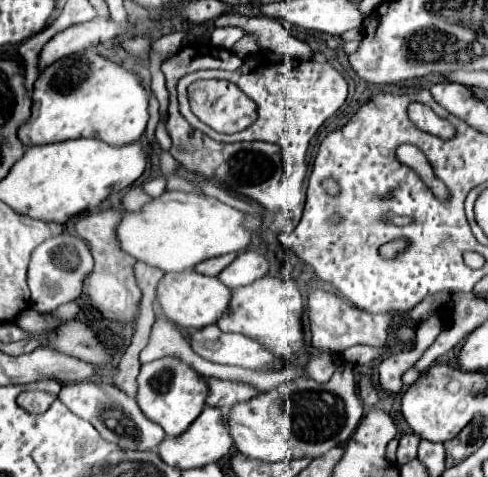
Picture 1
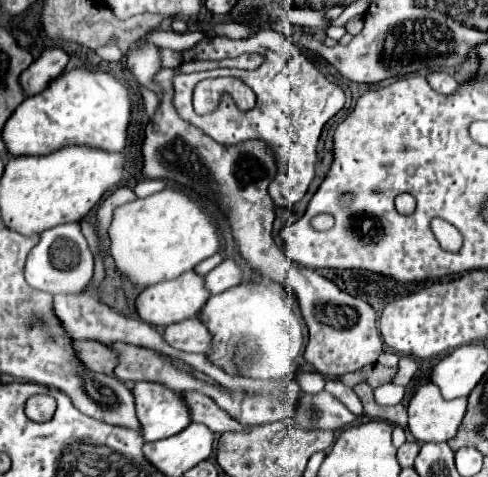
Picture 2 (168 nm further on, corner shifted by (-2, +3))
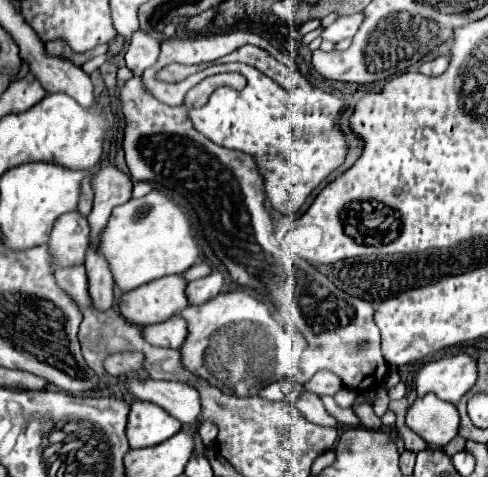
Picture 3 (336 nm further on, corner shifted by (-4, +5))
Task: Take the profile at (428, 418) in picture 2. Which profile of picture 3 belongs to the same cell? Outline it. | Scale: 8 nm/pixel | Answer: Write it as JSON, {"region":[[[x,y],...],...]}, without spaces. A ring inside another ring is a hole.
{"region":[[[429,394],[413,402],[413,406],[407,410],[405,424],[429,446],[443,448],[457,436],[459,416],[453,404]]]}

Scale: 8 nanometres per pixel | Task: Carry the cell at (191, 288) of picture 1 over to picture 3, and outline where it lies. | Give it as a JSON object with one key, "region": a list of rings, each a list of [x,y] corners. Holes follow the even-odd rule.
{"region":[[[165,276],[141,288],[125,292],[119,300],[121,314],[137,326],[165,322],[169,316],[189,306],[183,276]]]}

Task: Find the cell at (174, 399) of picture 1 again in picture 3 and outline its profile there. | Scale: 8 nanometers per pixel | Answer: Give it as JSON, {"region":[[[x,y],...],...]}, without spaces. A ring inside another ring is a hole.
{"region":[[[135,400],[131,404],[129,420],[127,420],[127,440],[131,448],[147,448],[161,444],[181,430],[181,422],[169,416],[163,408]]]}

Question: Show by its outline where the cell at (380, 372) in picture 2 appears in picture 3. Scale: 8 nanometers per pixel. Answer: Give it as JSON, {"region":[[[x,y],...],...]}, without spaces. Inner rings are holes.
{"region":[[[317,372],[309,382],[305,382],[305,388],[309,388],[309,392],[317,396],[325,396],[325,394],[333,396],[339,390],[339,378],[333,376],[331,372]]]}

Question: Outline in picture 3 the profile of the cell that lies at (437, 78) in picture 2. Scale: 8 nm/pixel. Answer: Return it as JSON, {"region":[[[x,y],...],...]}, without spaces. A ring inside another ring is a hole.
{"region":[[[439,56],[439,58],[435,58],[435,60],[423,62],[423,64],[419,66],[419,72],[421,72],[421,74],[427,74],[427,76],[439,76],[439,74],[445,72],[447,64],[449,64],[449,60],[447,60],[445,56]]]}

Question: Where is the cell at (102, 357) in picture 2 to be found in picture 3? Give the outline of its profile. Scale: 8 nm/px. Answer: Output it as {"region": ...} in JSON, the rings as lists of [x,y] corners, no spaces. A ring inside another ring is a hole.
{"region":[[[123,352],[123,354],[115,354],[115,356],[109,356],[105,360],[105,370],[111,374],[111,376],[121,376],[121,374],[131,374],[131,372],[137,372],[143,368],[143,360],[145,356],[141,352]]]}

